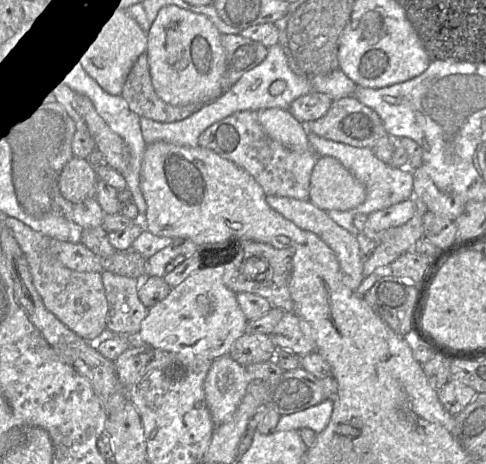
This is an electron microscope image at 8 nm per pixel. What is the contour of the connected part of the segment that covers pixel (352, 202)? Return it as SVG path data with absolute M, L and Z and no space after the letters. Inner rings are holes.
M318 157L310 179L309 202L324 211L348 211L365 199L365 186L337 159Z

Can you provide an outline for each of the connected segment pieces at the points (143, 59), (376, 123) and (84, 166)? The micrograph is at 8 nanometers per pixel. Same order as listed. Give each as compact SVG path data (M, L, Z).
M146 53L133 63L123 84L122 98L139 117L160 122L176 122L198 111L204 104L174 106L164 102L156 94L150 76Z
M353 96L334 100L324 116L302 124L305 125L307 131L317 136L359 148L373 149L387 135L379 115Z
M74 157L62 169L59 188L64 198L73 204L95 198L99 178L88 159Z

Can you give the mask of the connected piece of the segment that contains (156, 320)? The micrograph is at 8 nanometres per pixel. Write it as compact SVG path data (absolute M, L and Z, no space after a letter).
M222 266L202 267L173 288L166 298L149 308L136 339L156 350L213 361L229 355L235 341L245 335L247 323L236 293L223 283Z

